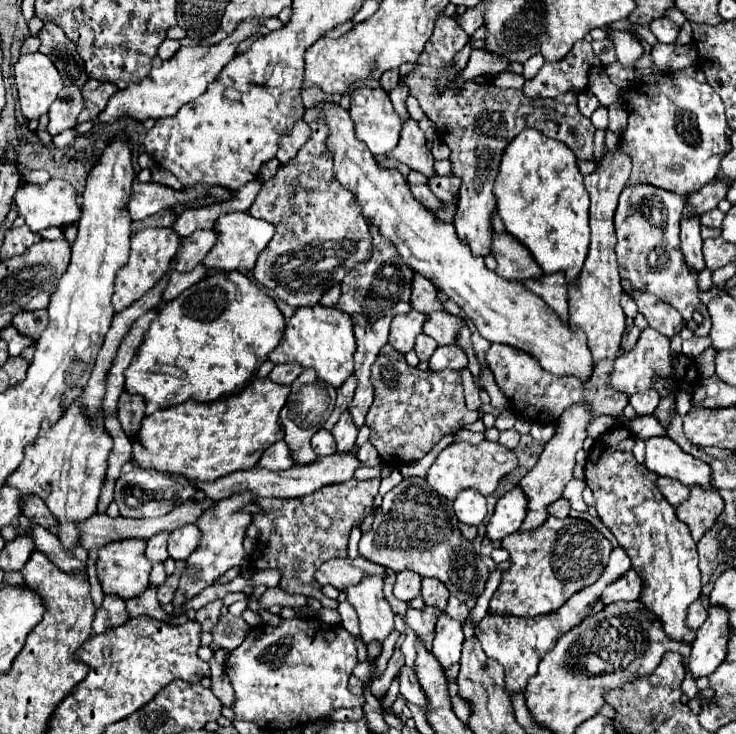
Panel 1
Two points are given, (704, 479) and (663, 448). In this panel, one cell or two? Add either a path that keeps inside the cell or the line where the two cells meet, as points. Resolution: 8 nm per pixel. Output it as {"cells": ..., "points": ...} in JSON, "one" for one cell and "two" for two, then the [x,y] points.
{"cells":"one","points":[[664,459]]}

